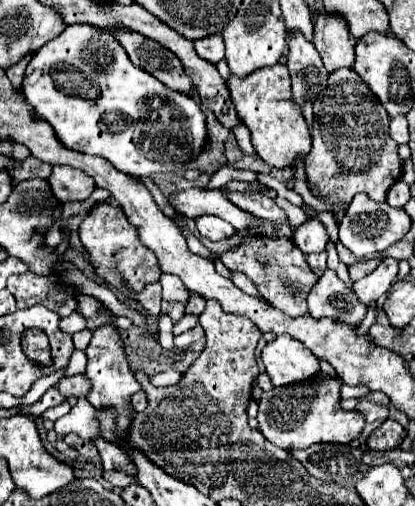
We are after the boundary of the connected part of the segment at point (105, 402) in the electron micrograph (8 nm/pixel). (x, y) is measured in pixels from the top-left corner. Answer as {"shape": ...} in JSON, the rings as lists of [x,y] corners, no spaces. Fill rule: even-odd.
{"shape":[[[111,324],[99,326],[85,352],[87,352],[87,378],[93,384],[87,400],[97,410],[115,410],[115,416],[117,416],[115,426],[119,426],[119,438],[125,438],[127,436],[127,426],[131,426],[131,414],[135,414],[133,404],[131,404],[131,396],[137,390],[141,390],[141,386],[135,380],[133,372],[129,370],[119,330]]]}

